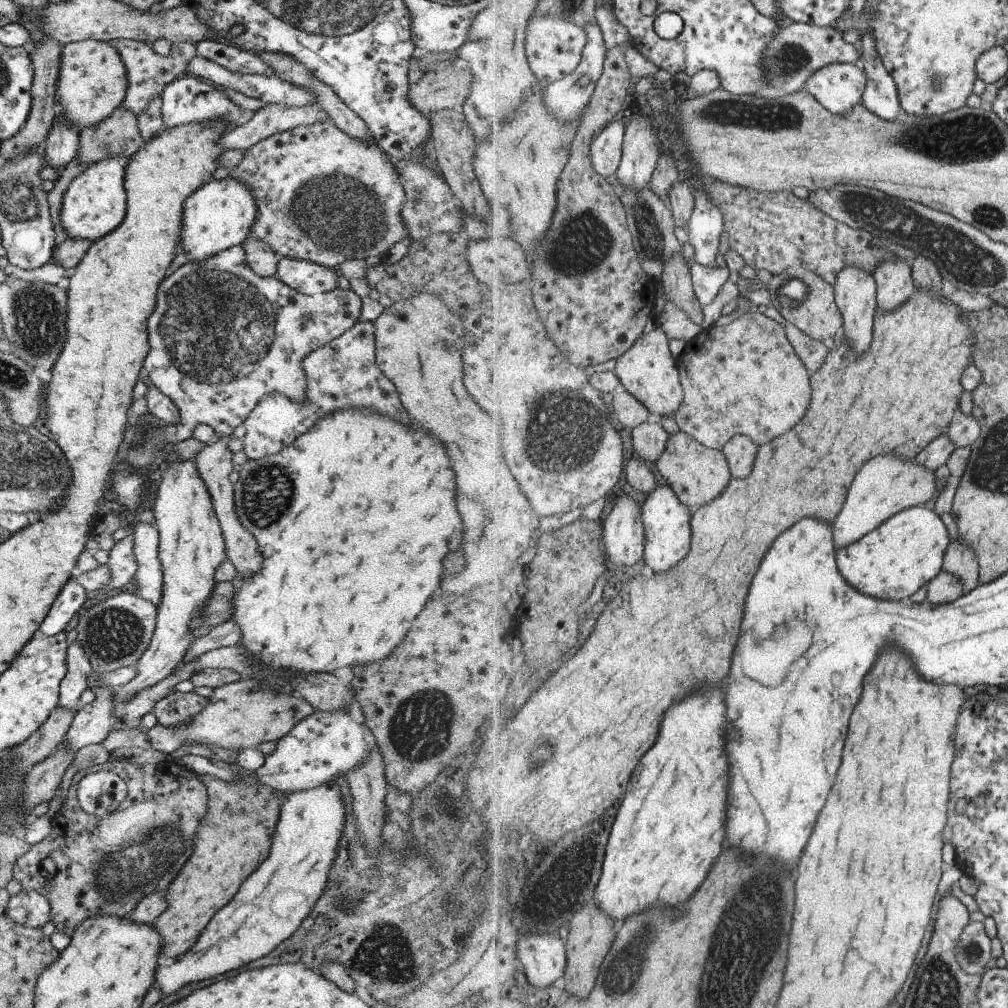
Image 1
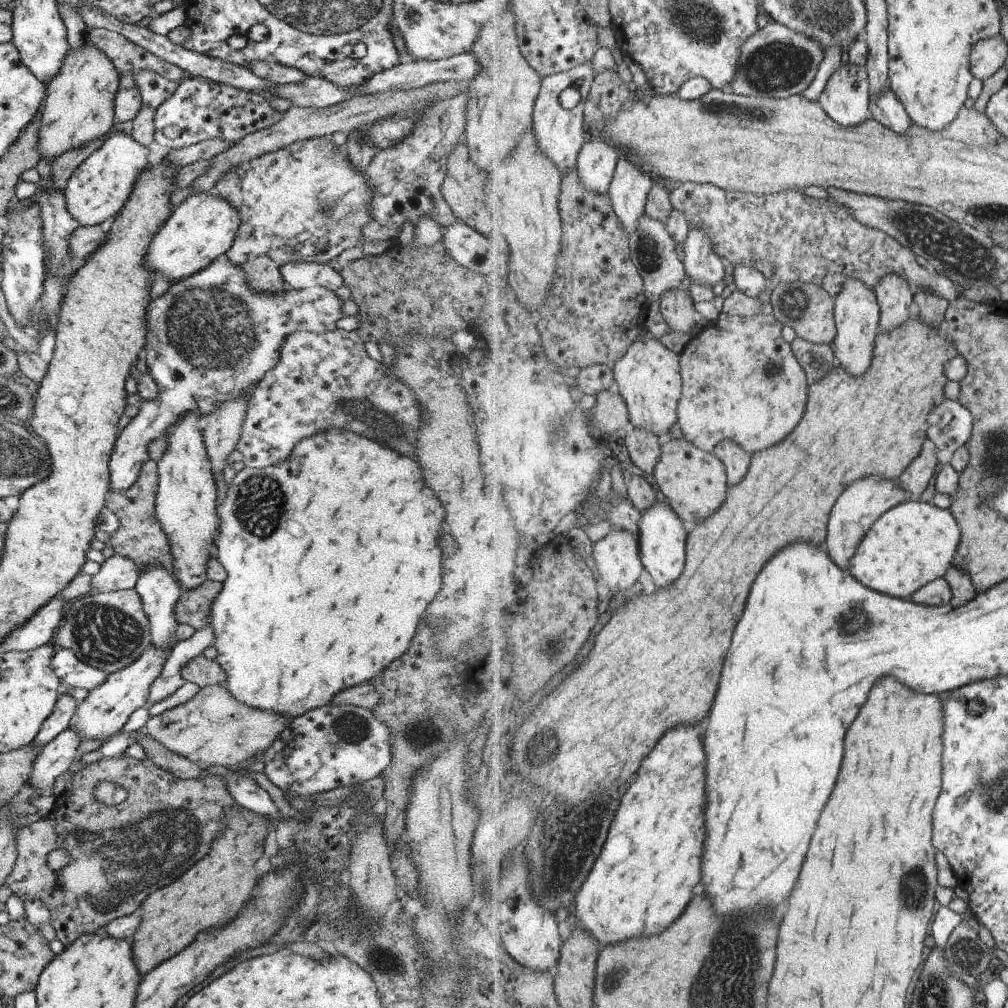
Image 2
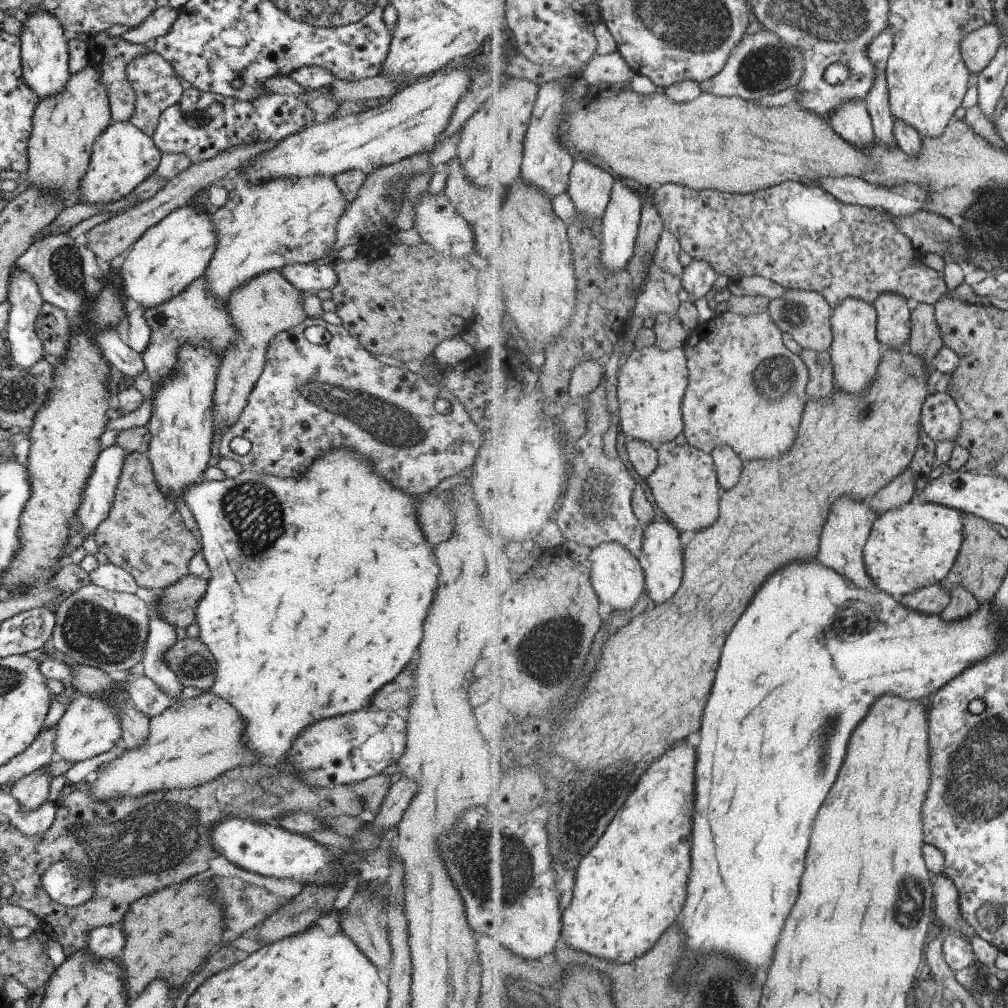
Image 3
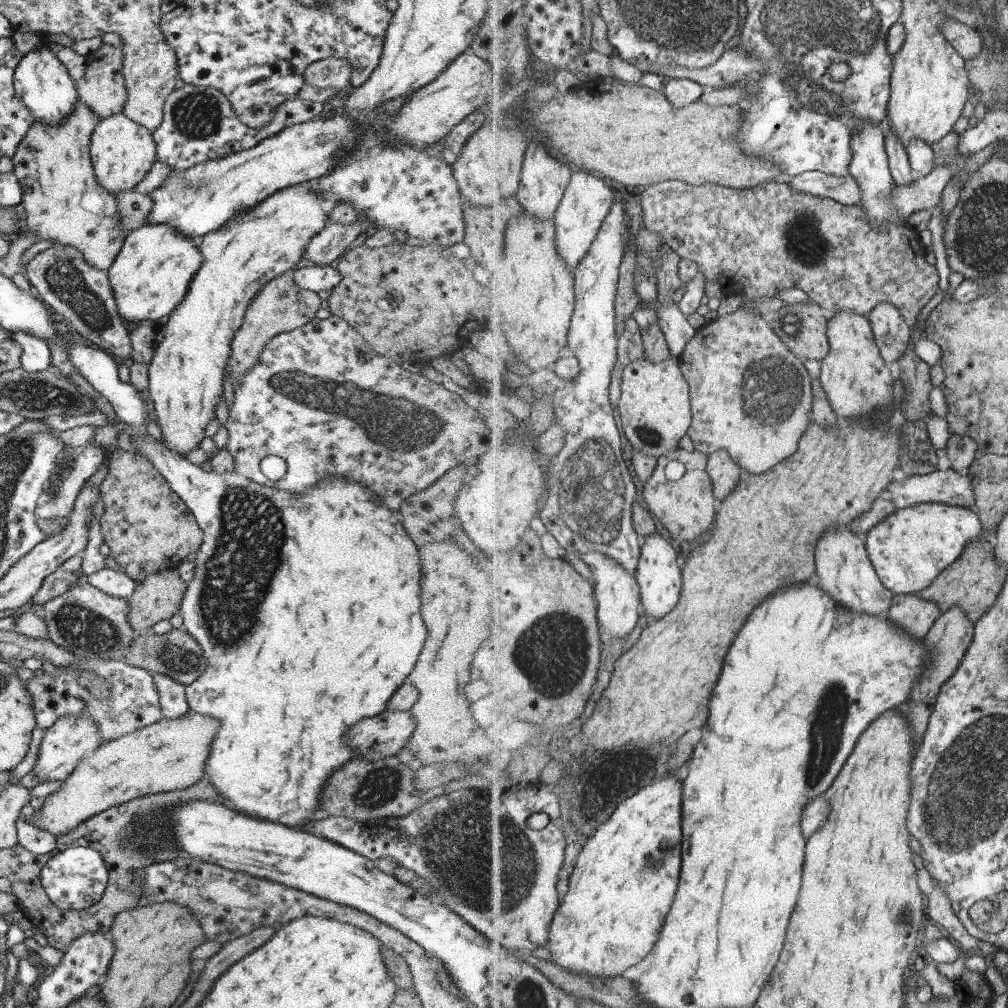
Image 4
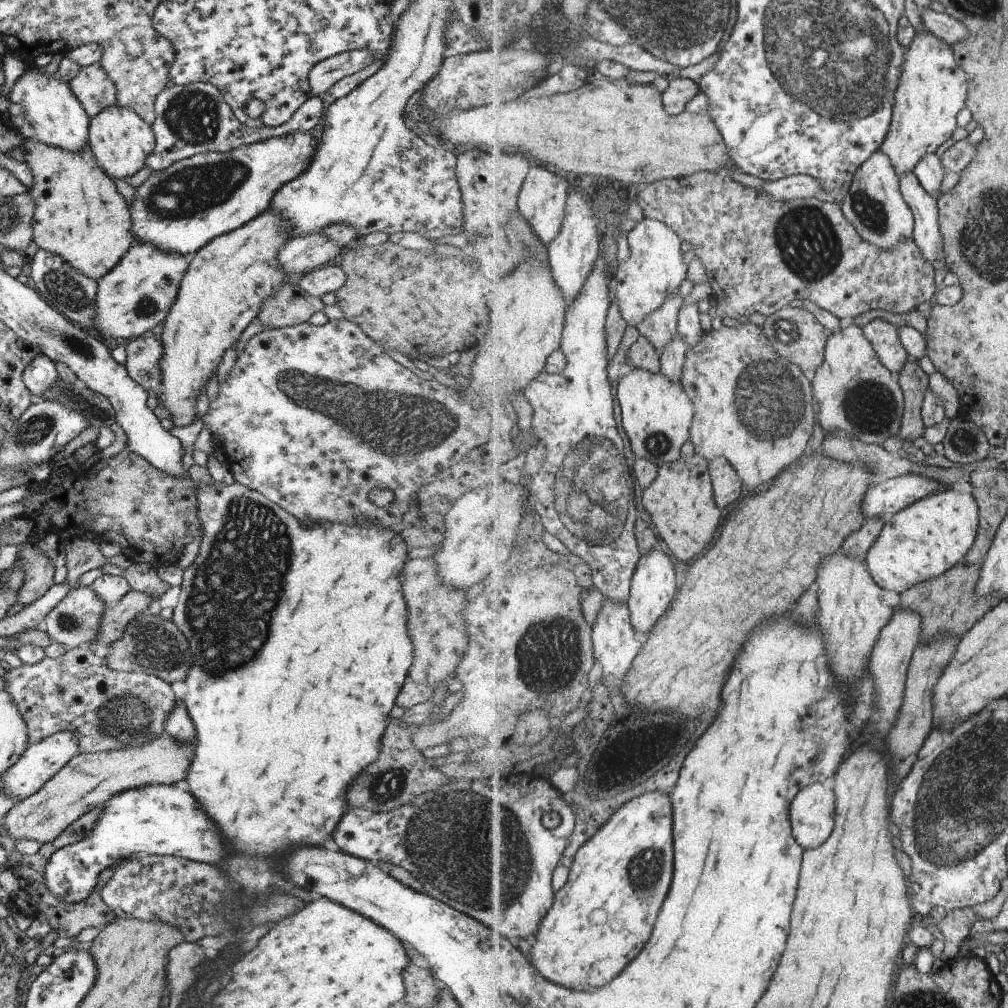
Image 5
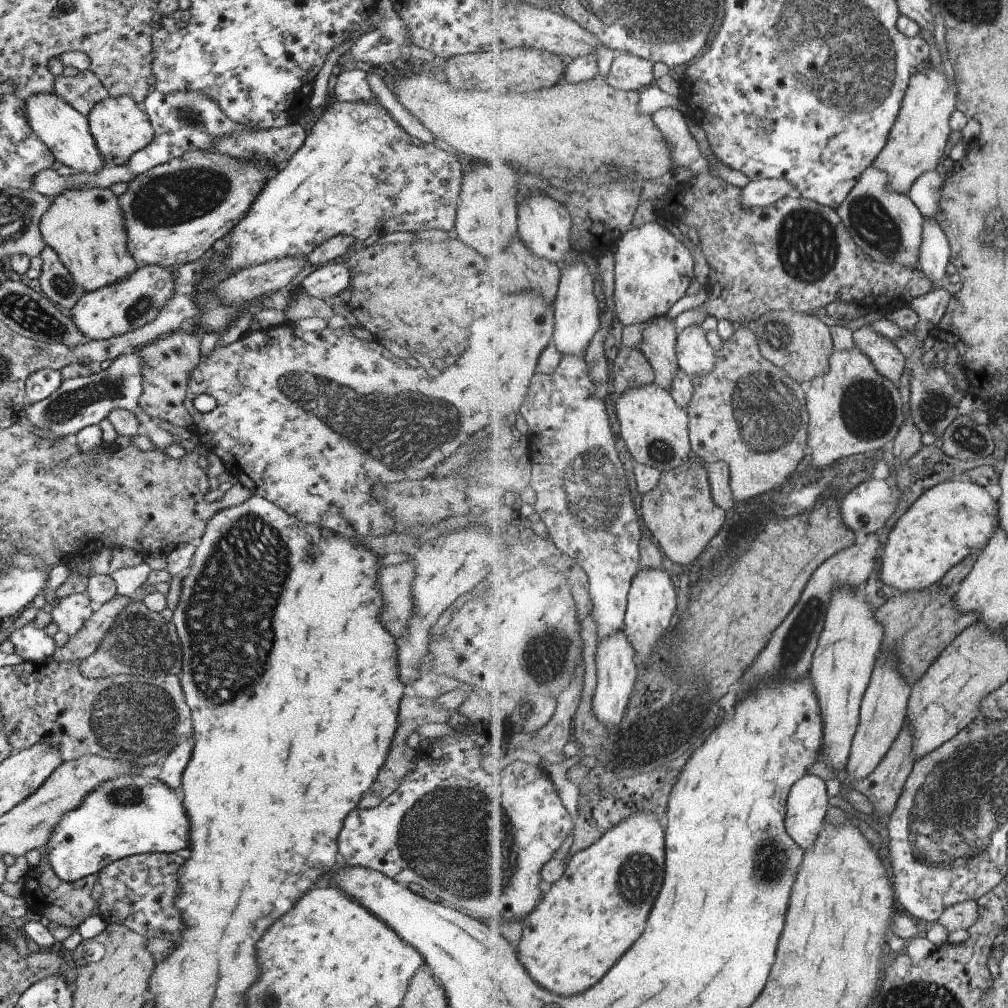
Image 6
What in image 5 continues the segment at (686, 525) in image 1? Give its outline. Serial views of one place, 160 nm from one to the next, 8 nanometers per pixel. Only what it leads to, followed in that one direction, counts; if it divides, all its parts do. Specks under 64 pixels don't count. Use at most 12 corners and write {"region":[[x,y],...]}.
{"region":[[661,547],[643,555],[628,602],[649,635],[677,596],[677,570]]}

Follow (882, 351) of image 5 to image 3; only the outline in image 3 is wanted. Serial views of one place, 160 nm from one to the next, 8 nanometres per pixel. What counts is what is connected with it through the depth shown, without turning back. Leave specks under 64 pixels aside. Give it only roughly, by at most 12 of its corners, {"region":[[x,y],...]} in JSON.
{"region":[[882,294],[878,339],[903,349],[912,333],[912,310],[900,294]]}

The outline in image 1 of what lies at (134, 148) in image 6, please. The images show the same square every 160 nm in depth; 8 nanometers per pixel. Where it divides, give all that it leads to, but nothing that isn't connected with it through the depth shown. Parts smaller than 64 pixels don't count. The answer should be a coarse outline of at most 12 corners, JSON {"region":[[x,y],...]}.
{"region":[[125,159],[89,164],[62,196],[67,239],[90,244],[126,211]]}

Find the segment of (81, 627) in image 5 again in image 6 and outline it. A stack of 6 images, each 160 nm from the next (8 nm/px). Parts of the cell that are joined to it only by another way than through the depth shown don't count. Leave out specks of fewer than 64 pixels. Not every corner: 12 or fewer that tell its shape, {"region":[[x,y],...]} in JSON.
{"region":[[83,593],[61,597],[50,612],[57,630],[71,638],[94,606]]}

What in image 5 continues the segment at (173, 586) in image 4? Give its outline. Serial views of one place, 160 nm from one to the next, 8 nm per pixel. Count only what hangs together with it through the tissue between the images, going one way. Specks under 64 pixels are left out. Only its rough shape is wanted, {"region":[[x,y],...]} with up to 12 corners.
{"region":[[129,589],[105,605],[98,635],[87,645],[111,645],[128,623],[147,612],[152,598]]}

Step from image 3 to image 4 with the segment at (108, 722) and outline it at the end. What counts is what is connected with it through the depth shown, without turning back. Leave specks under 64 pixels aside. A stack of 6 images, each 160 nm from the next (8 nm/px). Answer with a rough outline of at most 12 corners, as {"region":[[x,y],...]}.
{"region":[[87,715],[46,728],[32,769],[63,781],[102,742]]}

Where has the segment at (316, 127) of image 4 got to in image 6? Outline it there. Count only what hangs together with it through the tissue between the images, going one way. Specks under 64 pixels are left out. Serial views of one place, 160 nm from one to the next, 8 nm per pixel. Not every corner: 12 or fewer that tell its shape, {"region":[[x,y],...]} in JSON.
{"region":[[192,150],[117,197],[137,265],[200,259],[274,168]]}

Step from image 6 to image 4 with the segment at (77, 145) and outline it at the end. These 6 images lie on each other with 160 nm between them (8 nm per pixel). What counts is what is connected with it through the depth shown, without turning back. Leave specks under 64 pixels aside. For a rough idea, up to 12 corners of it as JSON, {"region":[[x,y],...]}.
{"region":[[44,40],[19,59],[12,85],[44,125],[78,99],[75,83]]}

